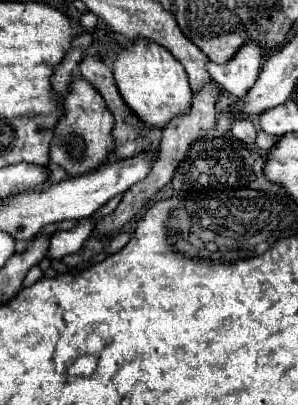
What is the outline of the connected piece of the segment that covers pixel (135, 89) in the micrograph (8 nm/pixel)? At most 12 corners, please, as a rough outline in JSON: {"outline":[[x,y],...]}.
{"outline":[[152,40],[120,50],[114,78],[148,126],[190,112],[182,64]]}

